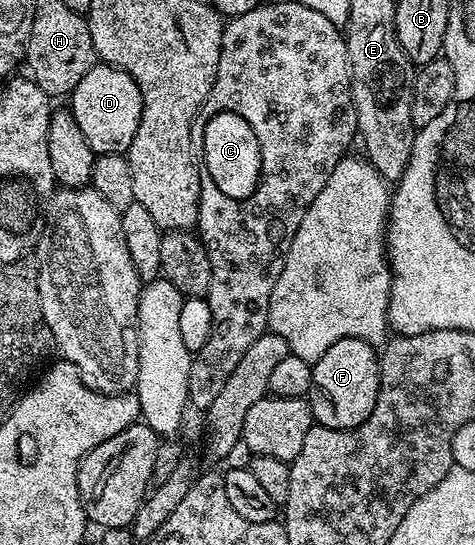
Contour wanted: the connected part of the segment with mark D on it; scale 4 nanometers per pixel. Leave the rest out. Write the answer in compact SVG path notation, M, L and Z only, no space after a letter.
M97 65L84 74L78 81L78 85L70 92L70 112L78 129L82 131L82 137L86 139L86 145L90 149L102 155L111 155L127 148L137 129L137 121L140 119L141 101L138 85L124 71L118 67Z

